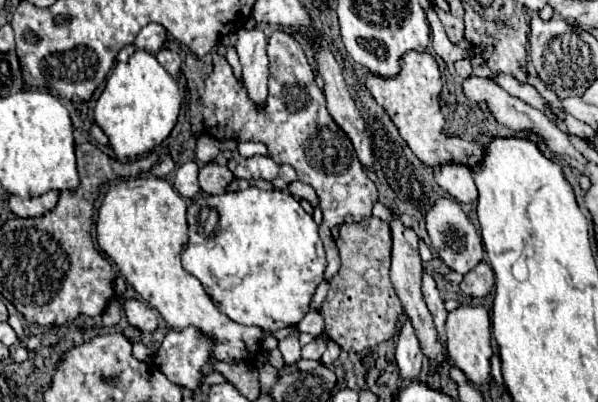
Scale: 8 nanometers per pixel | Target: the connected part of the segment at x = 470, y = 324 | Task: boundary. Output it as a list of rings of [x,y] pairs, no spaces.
[[[460,306],[452,312],[448,312],[446,318],[446,352],[454,366],[464,372],[464,376],[476,384],[482,386],[490,380],[490,316],[488,310],[482,306]]]

